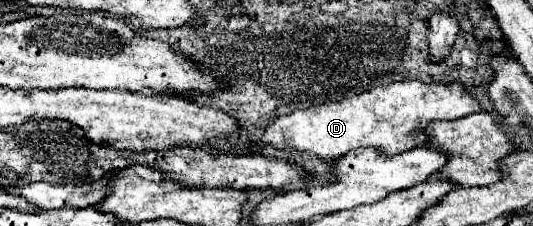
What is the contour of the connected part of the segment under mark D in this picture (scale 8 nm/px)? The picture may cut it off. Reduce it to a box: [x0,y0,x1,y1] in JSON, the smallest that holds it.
[262,80,480,160]

